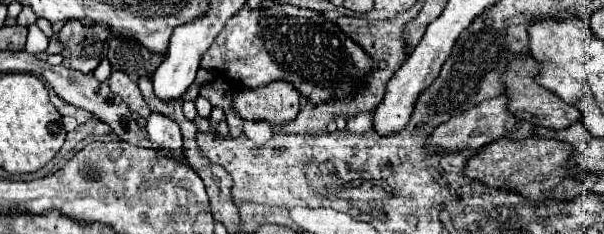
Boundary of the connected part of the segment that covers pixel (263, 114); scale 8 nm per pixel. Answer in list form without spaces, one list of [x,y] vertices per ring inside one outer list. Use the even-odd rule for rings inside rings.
[[[270,82],[254,90],[238,90],[234,106],[244,120],[266,120],[276,126],[296,118],[300,110],[300,94],[288,82]]]

